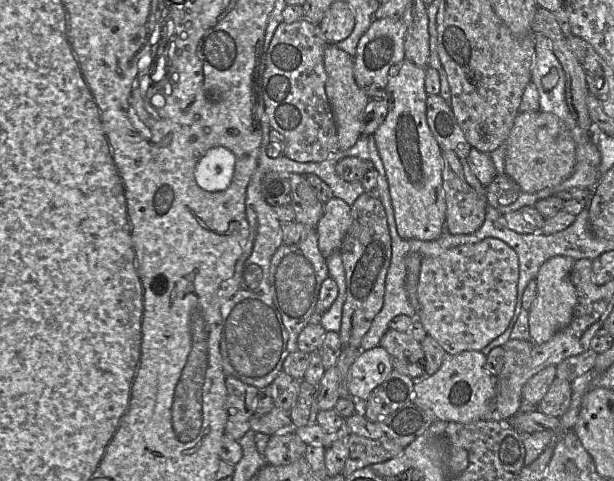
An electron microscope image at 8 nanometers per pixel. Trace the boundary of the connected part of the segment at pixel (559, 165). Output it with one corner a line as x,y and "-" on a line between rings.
519,112
505,144
505,173
526,193
554,187
569,177
576,165
574,139
553,113

